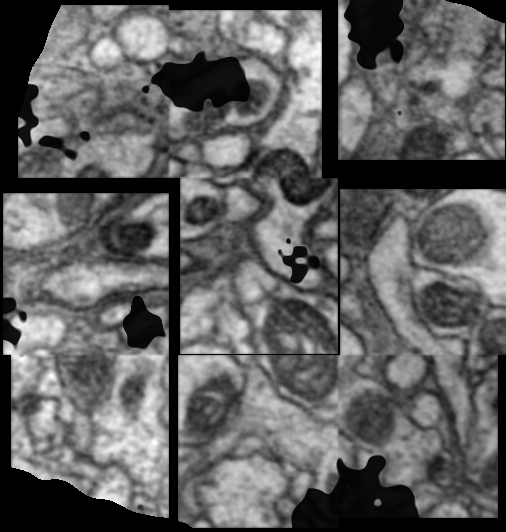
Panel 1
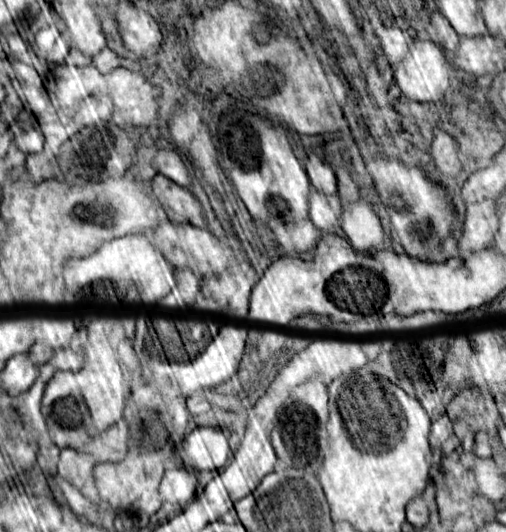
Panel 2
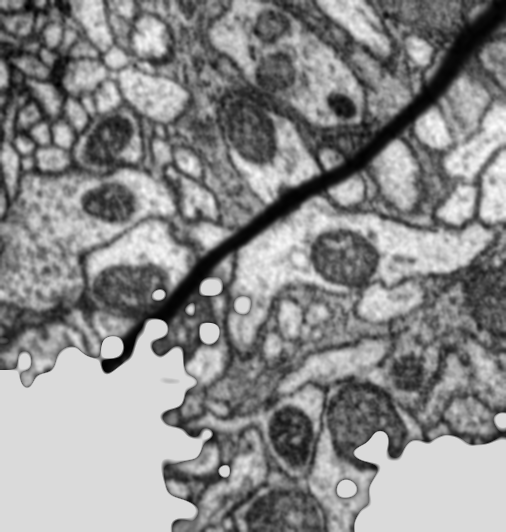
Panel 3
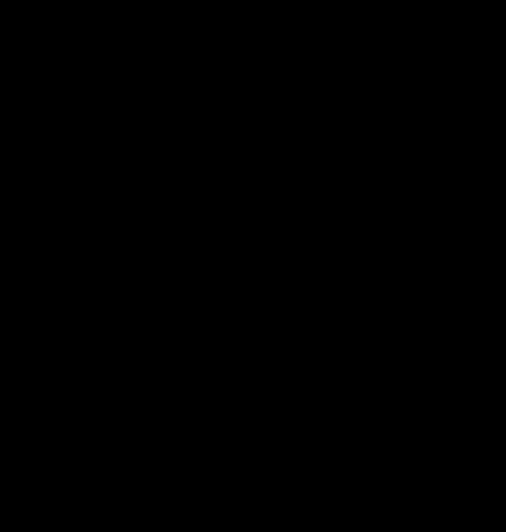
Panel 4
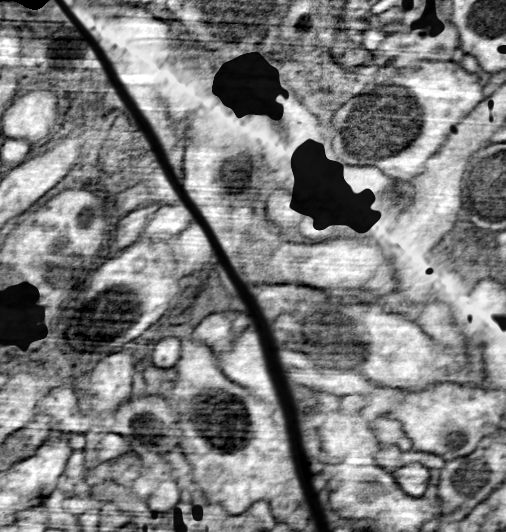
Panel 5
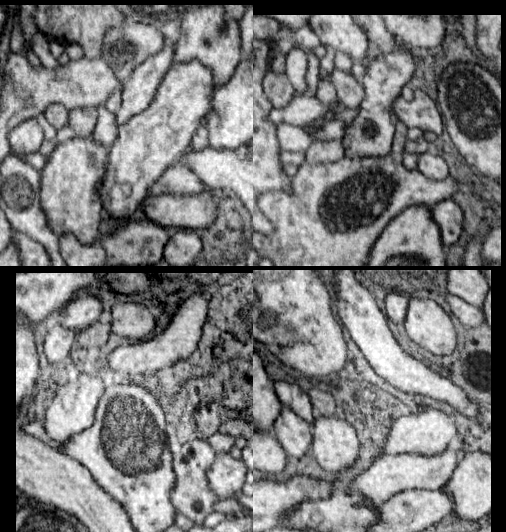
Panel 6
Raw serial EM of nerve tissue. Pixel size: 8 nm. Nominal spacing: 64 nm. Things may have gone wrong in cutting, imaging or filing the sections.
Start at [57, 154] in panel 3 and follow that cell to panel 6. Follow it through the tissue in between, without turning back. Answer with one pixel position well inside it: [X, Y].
[322, 151]

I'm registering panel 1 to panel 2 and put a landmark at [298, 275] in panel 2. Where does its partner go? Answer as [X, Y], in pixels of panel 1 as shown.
[271, 220]

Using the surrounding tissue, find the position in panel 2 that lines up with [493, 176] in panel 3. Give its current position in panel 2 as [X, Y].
[503, 209]

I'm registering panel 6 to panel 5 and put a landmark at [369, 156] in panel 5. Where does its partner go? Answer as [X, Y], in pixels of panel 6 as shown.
[103, 419]

